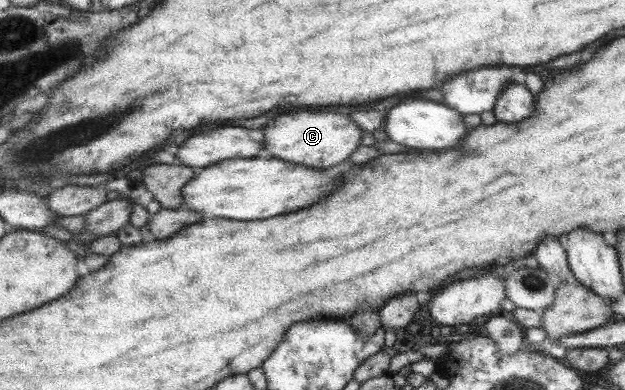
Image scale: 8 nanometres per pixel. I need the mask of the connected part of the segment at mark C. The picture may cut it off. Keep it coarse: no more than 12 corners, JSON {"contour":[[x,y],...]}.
{"contour":[[346,114],[280,115],[261,155],[324,170],[363,134]]}

